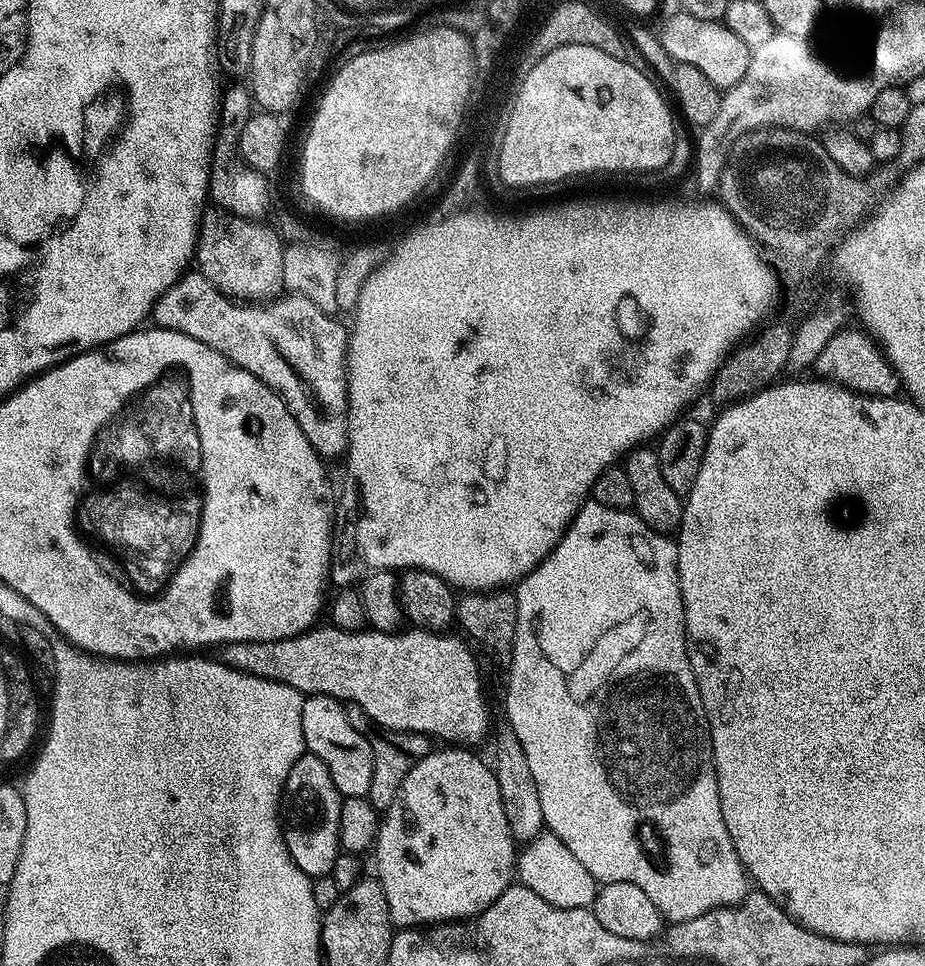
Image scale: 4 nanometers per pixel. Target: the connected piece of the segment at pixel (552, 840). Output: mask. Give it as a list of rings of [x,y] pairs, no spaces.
[[[547,830],[540,832],[519,849],[518,880],[534,890],[534,894],[538,894],[542,902],[550,902],[550,906],[559,908],[591,909],[598,887],[590,870],[586,870],[586,866],[582,866],[582,862],[578,862],[574,854],[570,854],[566,842]]]

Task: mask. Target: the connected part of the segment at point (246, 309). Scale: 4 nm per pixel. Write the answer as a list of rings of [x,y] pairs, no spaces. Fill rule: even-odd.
[[[199,270],[189,271],[181,276],[180,281],[173,288],[166,290],[166,294],[160,297],[158,303],[152,307],[151,319],[154,321],[155,327],[169,328],[175,332],[186,334],[190,338],[210,346],[210,350],[222,354],[231,364],[236,364],[242,370],[254,374],[254,378],[258,378],[258,382],[262,382],[274,394],[278,394],[278,398],[282,398],[286,410],[290,410],[290,414],[298,422],[298,426],[302,426],[302,434],[306,434],[310,446],[314,446],[314,450],[320,457],[343,457],[346,452],[346,388],[336,388],[334,386],[336,380],[332,380],[332,370],[330,370],[330,364],[326,362],[328,358],[332,358],[330,352],[326,352],[326,350],[324,352],[322,350],[304,352],[306,376],[300,370],[294,370],[294,378],[292,378],[290,370],[286,368],[286,364],[278,356],[276,348],[272,346],[272,342],[274,342],[274,336],[272,336],[274,328],[272,326],[280,320],[302,320],[300,318],[302,312],[312,314],[312,330],[314,330],[314,340],[316,342],[324,342],[324,338],[330,334],[330,338],[334,338],[332,342],[334,342],[336,348],[346,348],[350,335],[349,329],[345,325],[343,328],[336,321],[338,319],[335,315],[323,313],[322,310],[314,306],[313,302],[306,298],[284,294],[263,306],[245,306],[243,303],[223,296]]]

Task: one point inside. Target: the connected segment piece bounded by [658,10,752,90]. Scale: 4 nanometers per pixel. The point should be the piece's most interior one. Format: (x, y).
(712, 47)

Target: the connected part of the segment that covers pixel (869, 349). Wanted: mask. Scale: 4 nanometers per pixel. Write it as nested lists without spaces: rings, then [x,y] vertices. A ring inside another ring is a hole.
[[[852,328],[846,329],[845,332],[844,329],[838,330],[834,338],[830,338],[822,354],[818,354],[814,372],[821,381],[848,388],[851,392],[869,398],[892,398],[902,388],[900,378],[893,371],[888,359],[881,353],[872,337],[863,330],[857,332]]]

